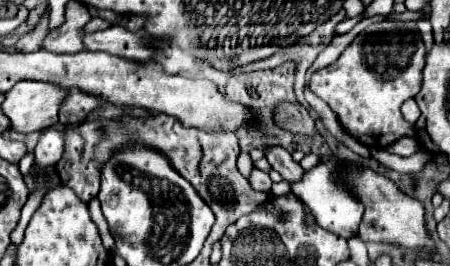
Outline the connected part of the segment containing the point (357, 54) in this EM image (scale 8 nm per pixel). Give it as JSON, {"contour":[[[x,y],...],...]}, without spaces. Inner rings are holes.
{"contour":[[[371,27],[361,31],[343,55],[329,67],[319,69],[311,77],[311,91],[319,95],[339,117],[341,125],[365,147],[385,149],[393,141],[413,135],[413,125],[399,111],[405,99],[421,89],[421,71],[425,67],[423,43],[379,45],[373,43]]]}

